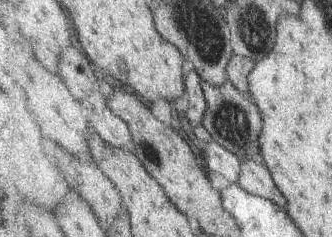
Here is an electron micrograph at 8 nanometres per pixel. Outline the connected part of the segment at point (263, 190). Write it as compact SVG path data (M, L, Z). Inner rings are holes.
M251 157L242 158L239 184L250 193L268 198L287 209L287 199L278 189L272 172L265 162L259 162Z

